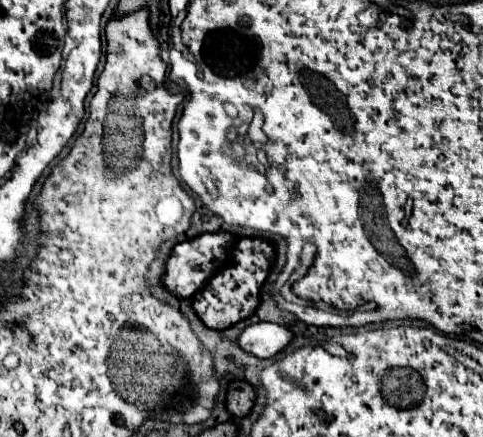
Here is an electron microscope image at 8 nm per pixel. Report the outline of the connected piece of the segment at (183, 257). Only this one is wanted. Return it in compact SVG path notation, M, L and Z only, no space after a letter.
M205 233L175 245L165 261L165 273L161 277L165 289L177 299L189 299L207 279L211 279L211 275L215 275L215 271L219 271L219 267L223 267L223 259L227 259L227 251L231 251L231 247L235 247L235 237L229 233Z

